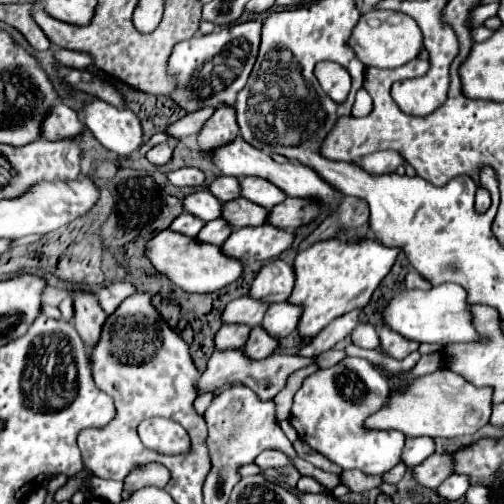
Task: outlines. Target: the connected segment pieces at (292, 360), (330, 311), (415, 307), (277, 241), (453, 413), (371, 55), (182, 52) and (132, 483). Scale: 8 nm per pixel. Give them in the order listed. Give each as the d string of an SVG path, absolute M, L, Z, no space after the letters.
M242 349L214 351L206 363L206 371L198 379L198 393L214 393L216 389L228 387L232 383L242 383L242 385L250 387L258 395L260 401L270 401L280 393L280 389L284 389L288 377L294 371L298 371L310 363L312 363L312 359L294 357L294 355L280 355L280 353L274 353L262 361L246 361L246 357L242 357Z
M328 239L314 243L312 247L300 251L292 263L296 283L288 303L302 307L298 321L298 335L312 339L318 335L330 321L348 313L348 309L366 307L374 289L388 275L396 261L398 249L384 247L374 239L362 239L358 243L346 243L342 239Z
M456 283L436 285L428 291L422 289L406 289L394 295L382 311L382 321L386 327L394 329L402 337L418 343L436 343L446 345L448 341L474 341L478 333L470 325L470 311L466 303L466 291Z
M258 225L254 229L234 229L220 249L226 257L234 257L242 263L248 263L248 259L268 261L286 251L292 241L294 235L290 231Z
M354 343L344 347L346 355L358 355L374 365L378 365L390 381L390 397L386 405L382 405L376 413L372 413L366 421L366 429L396 429L404 433L406 437L462 437L462 435L472 435L480 427L484 427L490 421L490 389L474 387L456 373L450 373L448 369L438 369L430 375L416 377L414 381L404 381L402 373L408 373L412 367L419 361L421 354L419 351L410 353L410 357L396 361L388 355L382 355L376 349L362 349Z
M402 15L402 19L396 25L388 25L388 23L380 23L378 27L370 27L366 23L366 19L362 17L350 39L348 45L354 49L356 57L366 65L366 67L384 67L384 69L394 69L400 67L404 63L408 63L410 59L418 57L418 49L422 49L422 33L416 25L416 21L412 17Z
M246 21L230 27L222 27L220 31L208 35L194 35L192 39L180 41L172 57L168 59L166 73L168 77L176 79L176 87L168 97L186 113L198 111L202 107L218 109L222 105L234 107L238 91L244 89L248 75L254 67L258 55L258 41L260 41L260 21Z
M148 463L148 465L140 465L140 467L134 467L126 479L124 479L124 491L138 491L142 487L148 487L148 485L154 485L154 487L166 487L166 481L170 479L170 473L164 465L160 463Z

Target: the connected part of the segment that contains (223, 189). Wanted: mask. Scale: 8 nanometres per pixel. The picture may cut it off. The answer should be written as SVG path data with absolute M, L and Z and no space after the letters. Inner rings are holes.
M222 175L222 177L214 179L214 181L208 185L208 191L214 193L214 197L220 199L222 203L232 201L232 199L238 197L238 179L236 179L236 177L232 179L232 177Z

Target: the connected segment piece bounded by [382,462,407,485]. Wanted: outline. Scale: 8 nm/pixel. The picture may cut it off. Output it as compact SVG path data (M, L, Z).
M400 462L395 467L390 469L390 471L386 471L386 473L382 475L382 479L386 483L396 485L404 477L406 471L407 471L406 465Z

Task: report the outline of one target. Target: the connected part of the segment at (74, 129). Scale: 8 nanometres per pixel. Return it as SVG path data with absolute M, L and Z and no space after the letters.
M56 103L50 107L50 113L42 119L42 137L56 141L62 137L76 137L84 131L84 125L80 123L76 111L72 111L64 103Z

